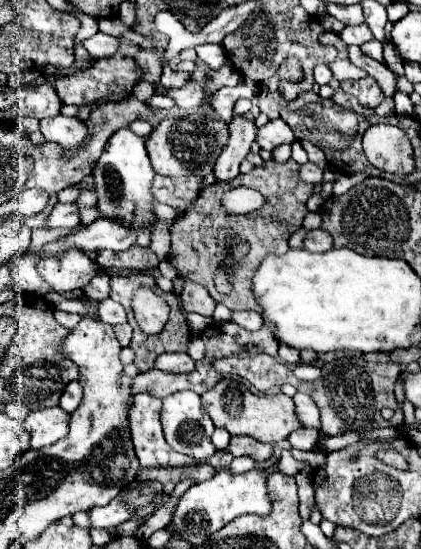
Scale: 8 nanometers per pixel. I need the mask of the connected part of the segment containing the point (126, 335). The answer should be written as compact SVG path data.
M125 322L125 324L113 326L113 330L115 330L115 336L117 336L119 344L121 346L129 346L129 342L131 342L131 326Z

